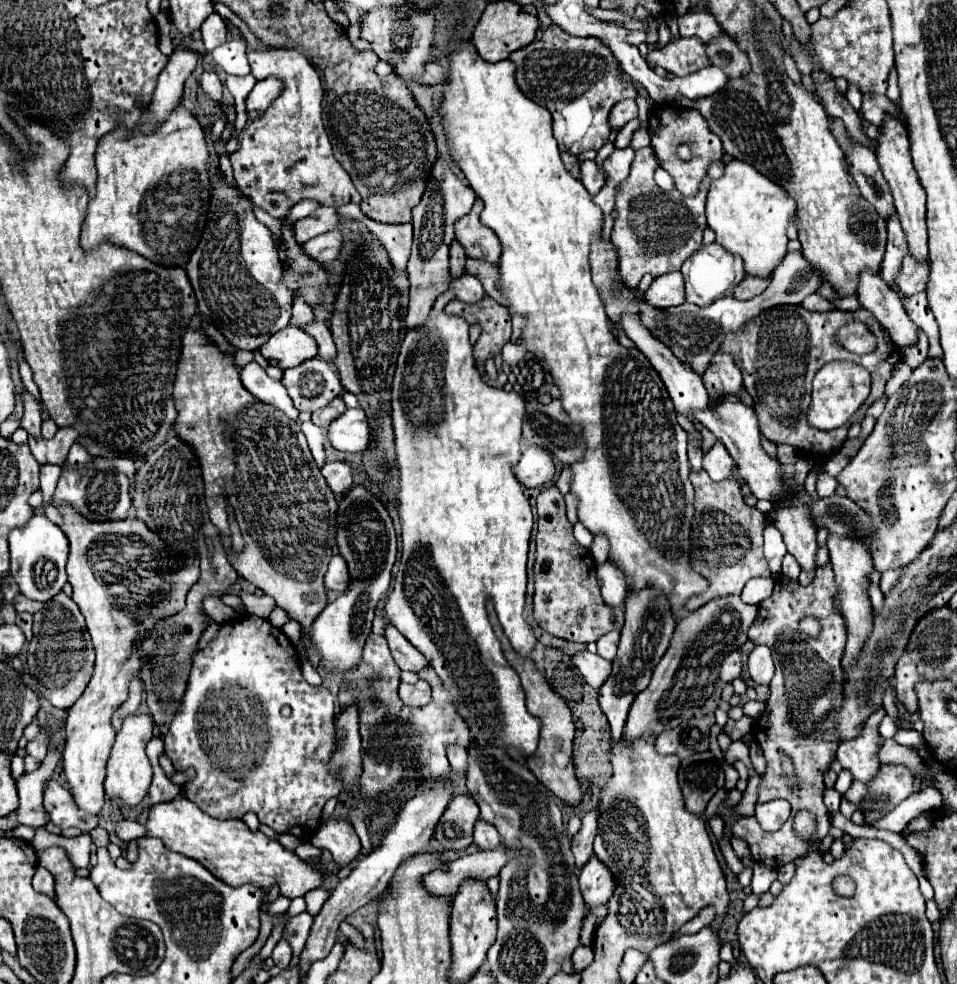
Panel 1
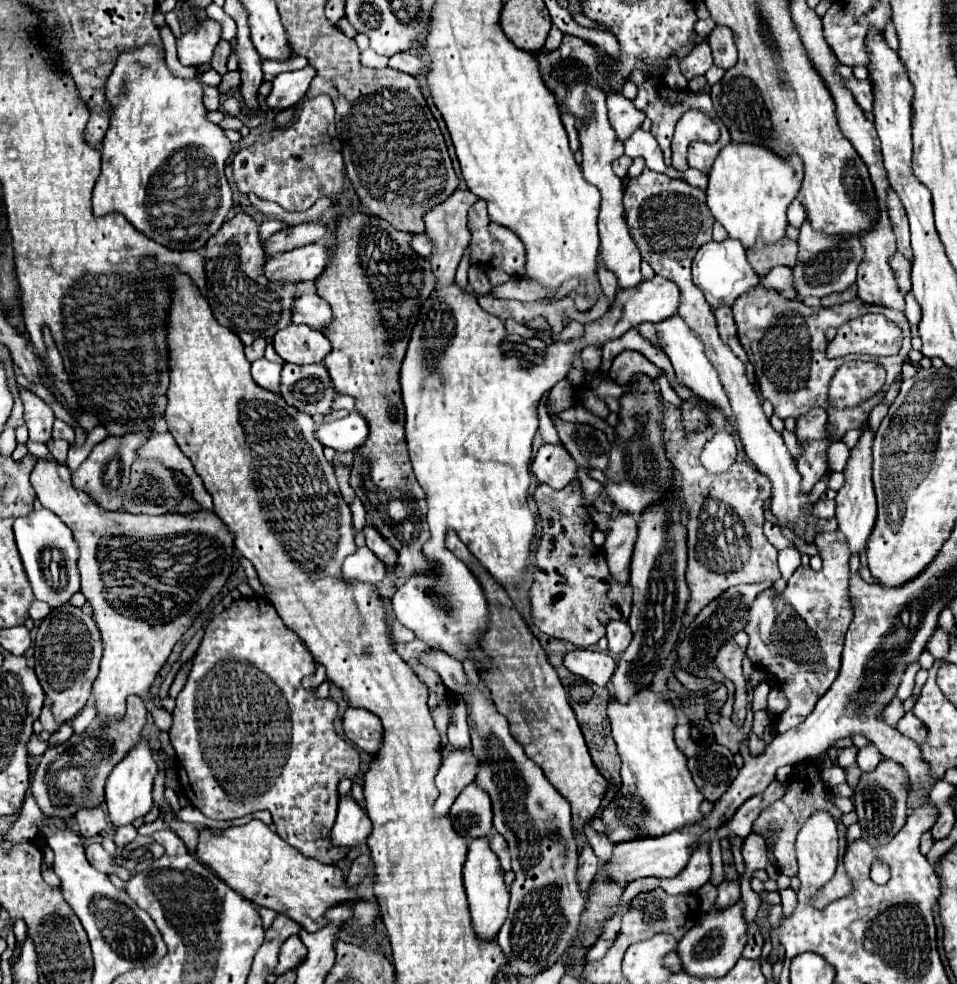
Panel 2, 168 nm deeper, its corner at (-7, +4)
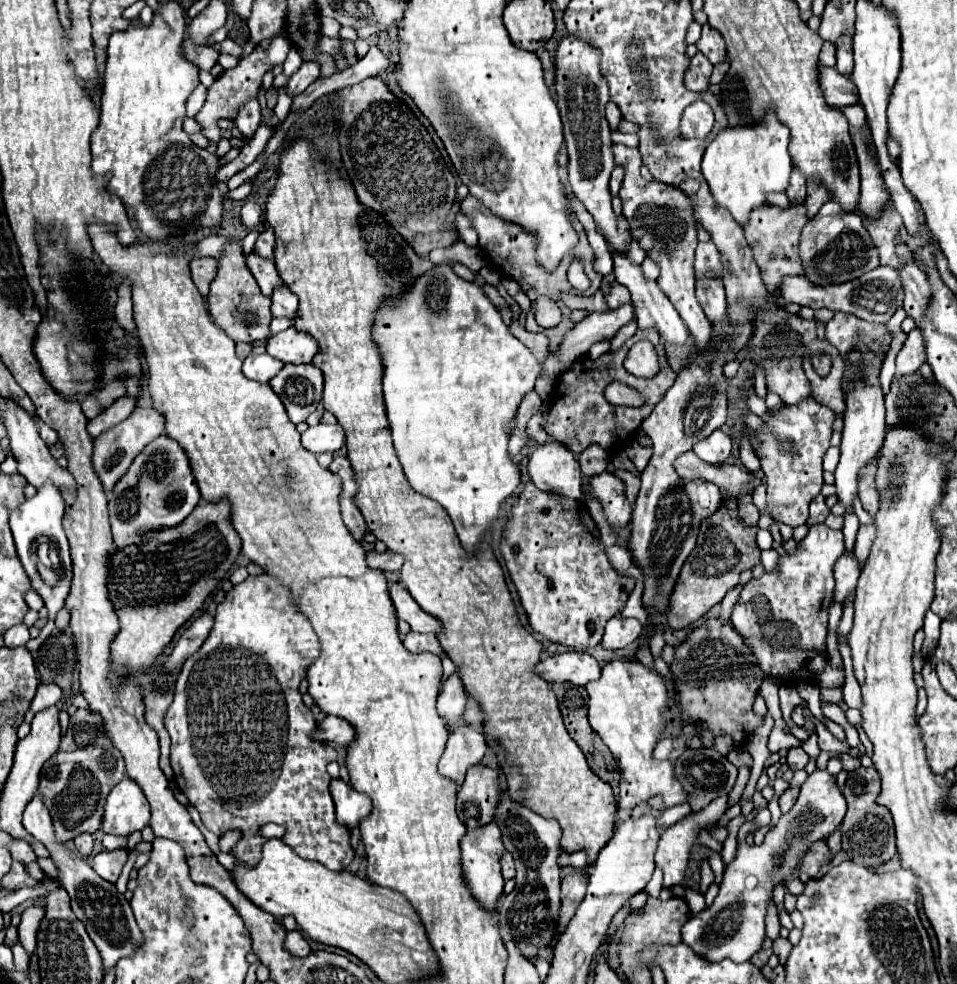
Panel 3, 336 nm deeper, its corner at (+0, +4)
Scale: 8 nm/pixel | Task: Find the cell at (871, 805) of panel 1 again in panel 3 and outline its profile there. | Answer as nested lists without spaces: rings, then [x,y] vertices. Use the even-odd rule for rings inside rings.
[[[869,766],[869,768],[859,768],[847,774],[847,784],[845,784],[845,800],[847,800],[847,814],[841,824],[843,832],[843,848],[849,852],[851,860],[861,864],[861,866],[877,866],[897,854],[895,846],[895,826],[891,812],[885,806],[877,804],[877,796],[881,792],[881,778],[879,772]]]

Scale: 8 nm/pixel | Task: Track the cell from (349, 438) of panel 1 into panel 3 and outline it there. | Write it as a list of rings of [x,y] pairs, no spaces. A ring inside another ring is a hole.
[[[319,424],[315,428],[307,428],[301,436],[303,446],[313,452],[337,452],[345,444],[345,430],[343,426],[337,424]]]

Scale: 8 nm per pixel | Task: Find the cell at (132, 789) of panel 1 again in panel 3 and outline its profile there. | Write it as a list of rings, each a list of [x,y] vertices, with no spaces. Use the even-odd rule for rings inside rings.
[[[123,776],[121,782],[117,782],[105,802],[105,814],[103,814],[103,830],[107,834],[117,834],[117,836],[129,836],[135,830],[141,830],[143,826],[149,824],[149,802],[139,790],[139,784],[133,782],[129,776]]]

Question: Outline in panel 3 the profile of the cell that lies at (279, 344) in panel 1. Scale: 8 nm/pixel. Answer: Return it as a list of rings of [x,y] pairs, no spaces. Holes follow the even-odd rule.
[[[287,328],[271,336],[265,348],[273,358],[281,360],[283,364],[309,364],[313,354],[319,350],[315,338],[297,332],[295,328]]]

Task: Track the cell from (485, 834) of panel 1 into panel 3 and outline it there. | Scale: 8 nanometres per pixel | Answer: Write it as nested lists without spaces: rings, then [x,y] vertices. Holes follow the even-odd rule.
[[[503,852],[503,856],[501,856],[501,872],[503,872],[505,880],[515,876],[515,866],[513,866],[513,858],[509,852]]]

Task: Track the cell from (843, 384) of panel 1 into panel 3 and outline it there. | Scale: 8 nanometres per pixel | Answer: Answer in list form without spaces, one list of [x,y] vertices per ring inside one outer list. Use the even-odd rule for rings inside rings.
[[[815,400],[801,402],[799,406],[785,406],[777,414],[767,412],[765,422],[771,430],[757,432],[759,438],[763,438],[763,454],[757,456],[767,478],[767,504],[777,522],[785,522],[793,528],[807,522],[809,502],[823,486],[821,460],[829,448],[833,418],[833,410],[817,404]]]

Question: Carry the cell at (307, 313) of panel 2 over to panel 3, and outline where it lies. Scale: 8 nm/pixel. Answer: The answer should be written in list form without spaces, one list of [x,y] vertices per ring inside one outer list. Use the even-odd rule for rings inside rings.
[[[279,288],[279,290],[275,290],[275,294],[271,296],[271,300],[273,300],[273,316],[275,318],[289,318],[291,322],[295,320],[297,296],[291,290]]]

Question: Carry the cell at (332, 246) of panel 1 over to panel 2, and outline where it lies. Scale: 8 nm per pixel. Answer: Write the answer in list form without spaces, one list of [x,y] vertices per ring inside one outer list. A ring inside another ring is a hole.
[[[308,244],[290,252],[282,252],[266,260],[264,274],[274,282],[306,282],[316,280],[328,262],[328,246]]]

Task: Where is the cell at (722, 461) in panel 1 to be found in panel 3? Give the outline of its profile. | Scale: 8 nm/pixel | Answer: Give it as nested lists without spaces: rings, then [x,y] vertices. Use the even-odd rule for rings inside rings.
[[[715,430],[711,436],[707,436],[705,440],[697,442],[693,446],[693,452],[703,460],[703,462],[709,462],[709,464],[719,464],[719,462],[725,462],[731,454],[731,438],[721,432],[721,430]]]

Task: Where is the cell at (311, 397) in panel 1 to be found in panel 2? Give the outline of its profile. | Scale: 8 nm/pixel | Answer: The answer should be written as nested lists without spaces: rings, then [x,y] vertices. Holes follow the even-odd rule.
[[[284,364],[282,368],[282,398],[300,412],[310,416],[328,414],[332,398],[336,396],[332,380],[324,364]]]

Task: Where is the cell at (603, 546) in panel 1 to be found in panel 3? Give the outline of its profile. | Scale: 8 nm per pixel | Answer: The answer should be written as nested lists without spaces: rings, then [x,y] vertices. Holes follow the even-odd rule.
[[[547,442],[531,452],[529,476],[533,484],[545,492],[561,494],[577,502],[583,500],[579,462],[561,442]]]

